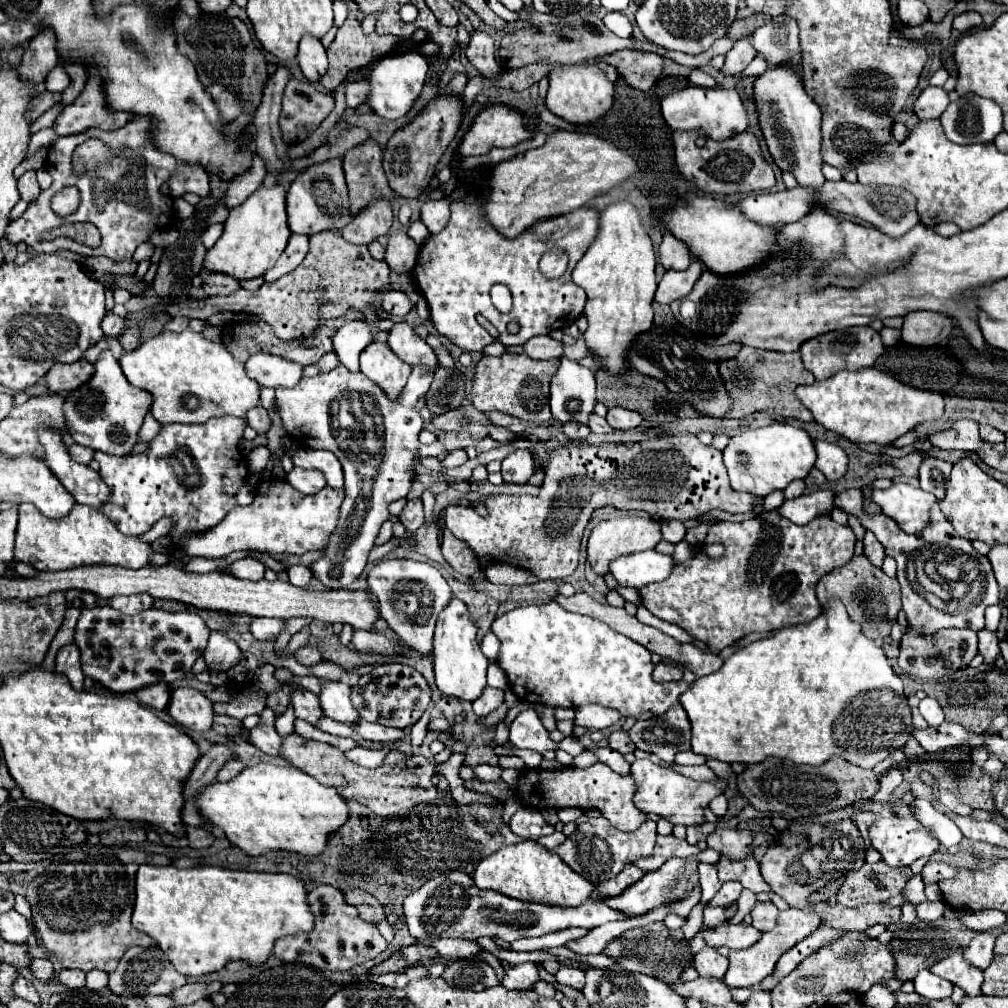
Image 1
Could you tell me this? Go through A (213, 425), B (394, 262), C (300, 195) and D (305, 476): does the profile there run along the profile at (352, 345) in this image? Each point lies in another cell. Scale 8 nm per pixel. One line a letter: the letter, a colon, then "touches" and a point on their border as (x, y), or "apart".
A: apart
B: apart
C: apart
D: apart

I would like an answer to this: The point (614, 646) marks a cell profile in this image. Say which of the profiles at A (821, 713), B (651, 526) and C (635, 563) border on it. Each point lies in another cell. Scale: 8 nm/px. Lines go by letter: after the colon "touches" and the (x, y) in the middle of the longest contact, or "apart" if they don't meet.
A: touches (683, 693)
B: apart
C: apart

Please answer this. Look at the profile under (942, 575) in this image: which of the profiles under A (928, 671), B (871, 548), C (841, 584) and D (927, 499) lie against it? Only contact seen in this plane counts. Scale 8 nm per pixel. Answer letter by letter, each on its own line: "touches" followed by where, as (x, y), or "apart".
A: touches (939, 630)
B: touches (878, 540)
C: touches (900, 592)
D: touches (903, 529)

